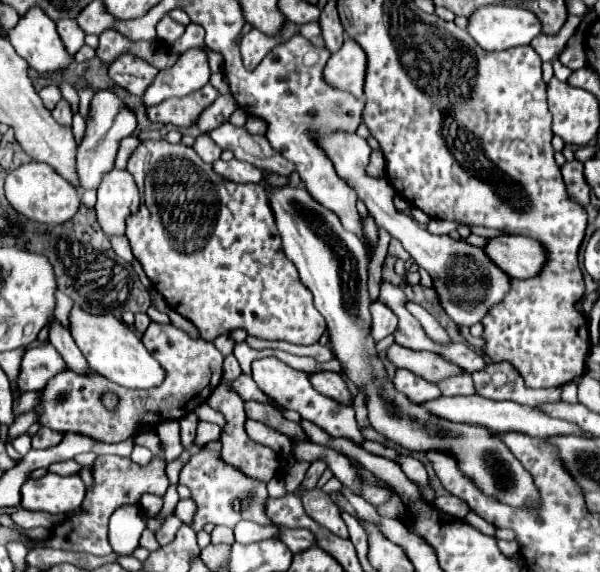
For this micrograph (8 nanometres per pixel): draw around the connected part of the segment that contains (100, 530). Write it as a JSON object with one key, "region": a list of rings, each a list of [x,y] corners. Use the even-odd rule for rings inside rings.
{"region":[[[164,450],[160,454],[152,456],[152,460],[146,466],[140,466],[132,462],[130,458],[122,456],[98,456],[94,460],[94,488],[86,494],[84,498],[84,514],[74,516],[66,522],[62,522],[58,528],[52,532],[52,540],[48,546],[60,548],[60,550],[74,550],[74,552],[88,552],[96,556],[106,556],[110,554],[110,542],[108,542],[108,518],[110,514],[122,506],[122,504],[136,504],[144,492],[164,496],[168,488],[168,476],[166,476],[166,458]],[[72,528],[72,530],[70,530]]]}

